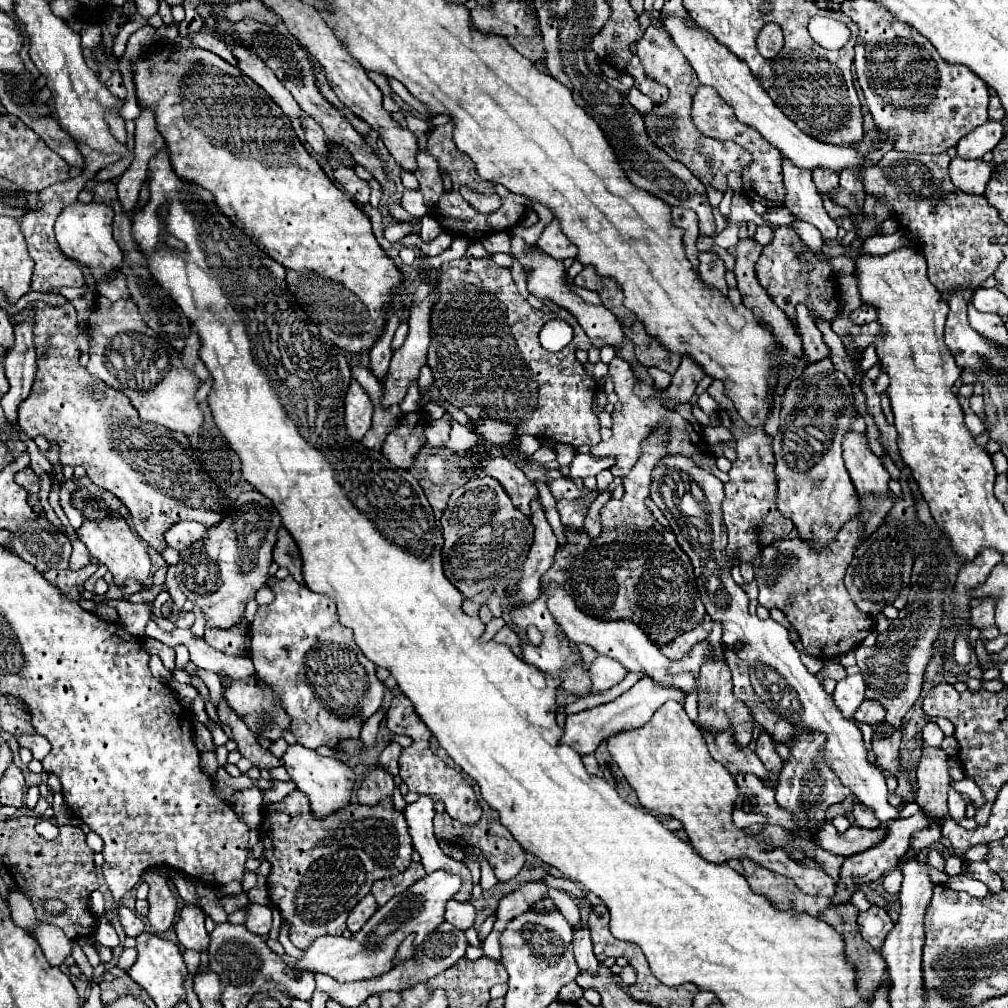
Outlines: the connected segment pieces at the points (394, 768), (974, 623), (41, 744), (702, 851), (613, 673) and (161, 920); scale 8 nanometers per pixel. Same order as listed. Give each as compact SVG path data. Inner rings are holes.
M390 744L390 746L386 746L386 748L382 750L380 760L378 760L380 768L388 770L392 776L398 774L398 756L400 756L400 750L402 750L402 748L400 748L398 744Z
M984 600L976 608L972 608L972 620L968 620L972 628L978 628L984 640L992 640L998 636L998 628L994 624L994 602Z
M38 734L36 736L20 736L18 742L20 742L20 746L28 746L36 760L42 760L50 752L50 744Z
M670 700L652 716L646 728L620 732L608 738L608 752L622 770L628 784L636 790L640 804L646 810L680 820L688 832L690 844L704 860L712 864L726 864L732 858L750 858L752 862L776 874L792 878L804 894L834 894L836 884L828 874L806 866L802 868L780 848L774 852L762 850L760 834L750 834L748 828L734 826L732 812L738 800L738 786L732 774L710 756L698 726L686 716L682 704Z
M598 656L590 664L588 674L592 680L592 692L602 692L602 690L608 690L608 688L620 684L626 676L626 670L616 660L612 660L608 656Z
M164 878L150 882L148 902L150 902L148 922L152 924L156 934L166 934L174 924L176 900L174 900L174 896L172 896L172 892L170 892Z

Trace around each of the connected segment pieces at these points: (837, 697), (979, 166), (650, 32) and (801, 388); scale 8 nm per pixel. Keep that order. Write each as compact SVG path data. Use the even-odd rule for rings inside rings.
M854 674L854 676L848 676L840 682L836 682L836 690L832 694L832 700L846 720L852 720L854 712L862 704L864 690L866 690L866 686L864 686L864 678L860 674Z
M956 156L950 162L950 180L952 180L952 184L956 184L956 188L960 188L966 194L982 194L990 176L992 176L992 166L984 160L962 160Z
M650 26L646 30L642 40L638 42L638 58L644 64L650 78L668 86L668 100L664 104L654 104L654 108L648 114L642 114L644 124L646 124L646 132L648 132L648 128L652 130L652 142L656 146L660 146L672 160L682 162L692 174L698 176L698 180L704 186L710 186L710 188L724 194L728 190L728 182L726 182L728 172L738 170L738 168L746 168L752 162L752 156L742 146L738 146L734 142L720 142L720 140L706 138L694 126L692 118L690 118L690 110L692 110L693 95L700 82L694 69L684 58L684 54L670 40L666 28ZM660 108L666 108L668 116L660 116ZM662 126L666 128L666 132L662 132Z
M828 358L808 364L802 378L796 380L788 392L782 396L780 408L780 432L774 436L774 456L776 456L776 476L780 478L778 490L778 510L794 522L800 540L808 540L812 548L826 548L836 540L838 530L858 514L858 496L850 480L850 474L842 460L842 438L848 430L864 432L866 424L862 416L854 414L854 394L848 378L834 370Z

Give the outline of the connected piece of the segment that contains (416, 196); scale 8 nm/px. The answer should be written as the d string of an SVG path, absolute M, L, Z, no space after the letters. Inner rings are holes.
M404 190L402 208L416 218L422 218L428 212L428 208L424 206L424 200L422 200L422 192L414 192L414 190Z

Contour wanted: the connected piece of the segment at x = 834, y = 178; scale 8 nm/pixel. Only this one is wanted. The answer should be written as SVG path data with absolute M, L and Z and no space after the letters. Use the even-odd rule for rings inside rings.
M816 170L814 172L814 184L818 186L820 192L828 192L834 186L838 186L838 174L836 172L824 172L824 170Z

